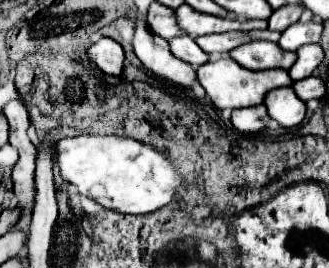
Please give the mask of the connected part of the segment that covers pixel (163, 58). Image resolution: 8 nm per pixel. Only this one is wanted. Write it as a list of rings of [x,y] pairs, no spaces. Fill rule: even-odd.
[[[142,19],[136,21],[132,47],[134,47],[136,57],[142,61],[142,65],[146,69],[150,69],[154,75],[164,77],[166,81],[172,81],[182,87],[192,87],[192,83],[196,79],[194,69],[188,63],[176,59],[170,53],[168,43],[162,37],[154,35],[148,29],[146,21],[142,21]]]

